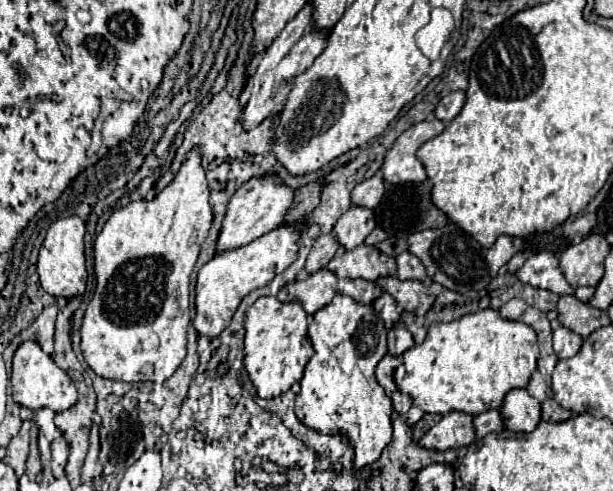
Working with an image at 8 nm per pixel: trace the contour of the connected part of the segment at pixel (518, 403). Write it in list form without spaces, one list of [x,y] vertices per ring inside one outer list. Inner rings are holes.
[[[527,390],[507,392],[499,412],[505,428],[511,432],[533,432],[541,422],[541,404]]]

